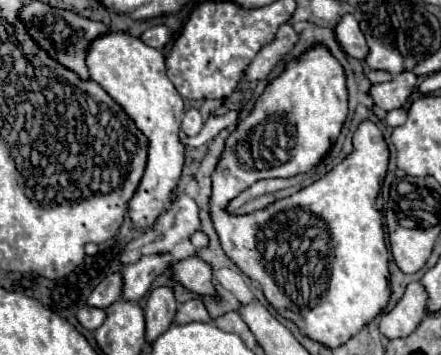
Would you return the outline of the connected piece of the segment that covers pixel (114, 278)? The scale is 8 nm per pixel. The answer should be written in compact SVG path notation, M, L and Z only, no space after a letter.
M111 273L93 289L93 293L87 299L87 305L97 309L107 309L111 303L121 299L121 291L123 291L121 273Z

